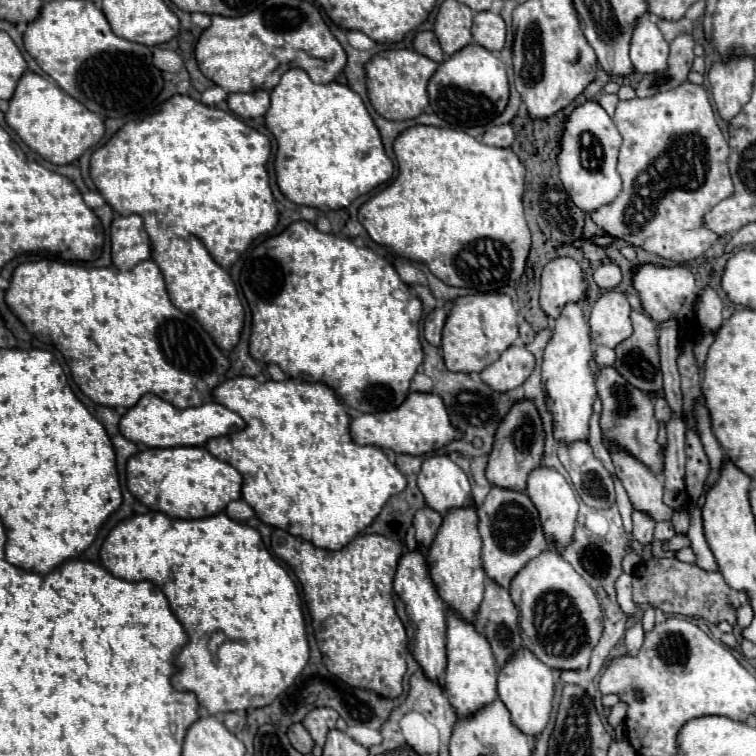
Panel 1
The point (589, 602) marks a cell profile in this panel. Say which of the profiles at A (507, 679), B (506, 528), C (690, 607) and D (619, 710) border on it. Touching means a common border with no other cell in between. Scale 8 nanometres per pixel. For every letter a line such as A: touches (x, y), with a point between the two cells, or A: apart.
A: touches (539, 659)
B: touches (525, 565)
C: apart
D: apart

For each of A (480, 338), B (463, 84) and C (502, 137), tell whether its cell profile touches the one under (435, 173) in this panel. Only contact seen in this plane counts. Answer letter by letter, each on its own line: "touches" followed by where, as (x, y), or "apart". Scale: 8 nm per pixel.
A: touches (488, 292)
B: touches (469, 126)
C: touches (490, 144)

